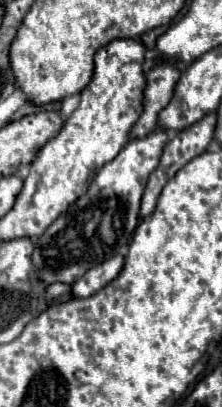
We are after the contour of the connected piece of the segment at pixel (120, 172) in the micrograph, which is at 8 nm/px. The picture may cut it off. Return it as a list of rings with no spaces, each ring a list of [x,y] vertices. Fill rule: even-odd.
[[[156,130],[146,138],[128,142],[120,154],[104,164],[92,180],[86,194],[82,194],[64,214],[60,214],[48,230],[34,240],[32,264],[36,276],[48,286],[54,282],[74,284],[90,268],[106,262],[112,256],[126,254],[130,238],[138,226],[140,198],[150,172],[158,166],[166,132]]]

